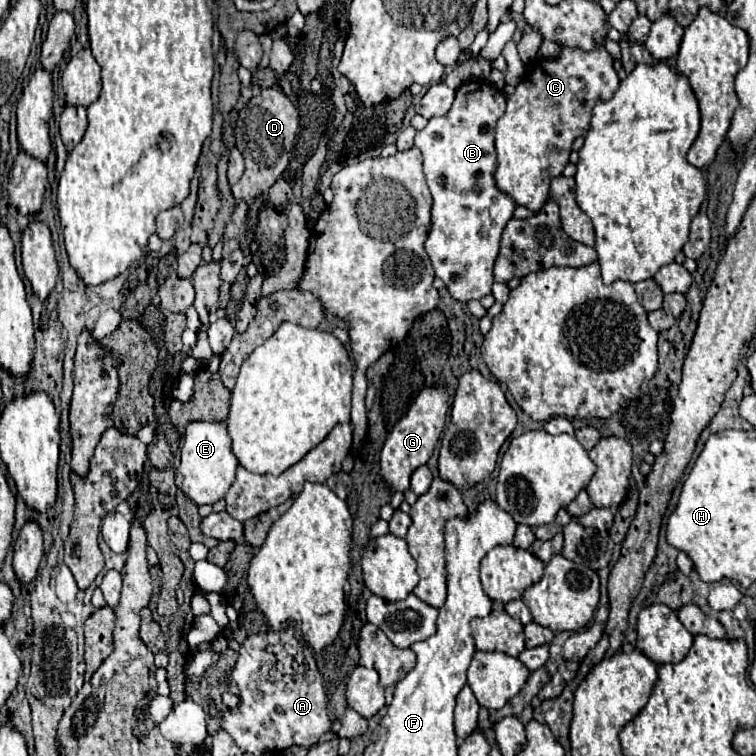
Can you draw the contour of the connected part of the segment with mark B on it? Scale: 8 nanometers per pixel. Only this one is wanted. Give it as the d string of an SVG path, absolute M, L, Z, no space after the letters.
M469 81L457 89L453 107L443 117L431 117L427 127L417 131L415 147L423 153L425 159L425 177L427 187L433 195L431 207L431 229L425 241L425 251L433 263L435 275L445 283L451 297L457 301L481 299L483 295L491 293L493 285L493 263L499 251L501 233L507 221L517 207L515 201L501 193L495 185L493 171L495 171L495 125L505 113L505 95L495 89L489 81Z

